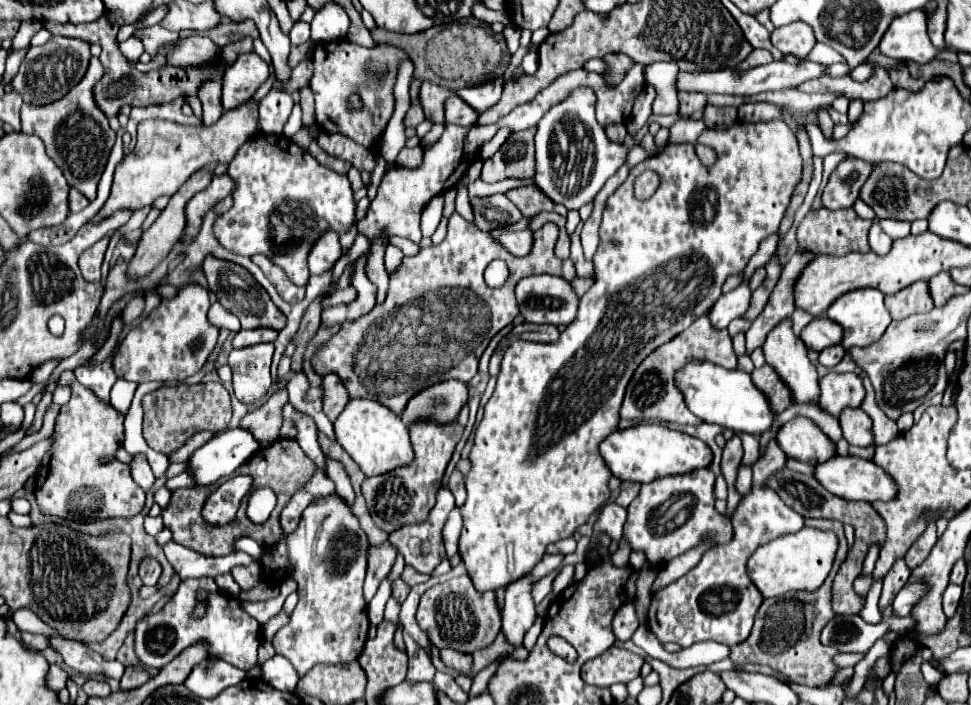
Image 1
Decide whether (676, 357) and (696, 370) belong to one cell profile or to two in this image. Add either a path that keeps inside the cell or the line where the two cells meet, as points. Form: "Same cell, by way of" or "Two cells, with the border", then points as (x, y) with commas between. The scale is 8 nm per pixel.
Two cells, with the border (704, 422), (700, 417), (689, 411), (683, 397), (683, 392), (679, 389), (676, 376), (691, 361), (708, 361), (725, 369), (737, 369)

